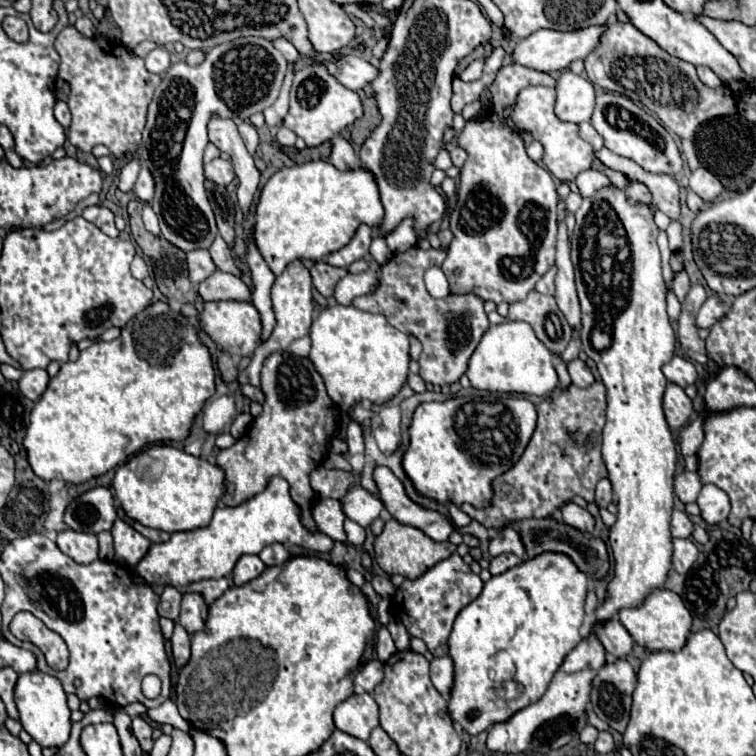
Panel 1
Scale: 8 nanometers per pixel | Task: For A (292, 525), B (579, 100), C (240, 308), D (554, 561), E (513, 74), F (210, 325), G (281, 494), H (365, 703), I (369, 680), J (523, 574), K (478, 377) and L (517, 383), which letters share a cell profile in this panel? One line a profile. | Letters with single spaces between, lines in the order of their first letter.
A G
B
C F
D J
E
H
I
K L

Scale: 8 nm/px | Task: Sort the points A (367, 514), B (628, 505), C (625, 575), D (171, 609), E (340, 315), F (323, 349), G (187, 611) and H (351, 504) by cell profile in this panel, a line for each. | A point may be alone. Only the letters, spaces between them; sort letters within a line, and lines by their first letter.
A H
B C
D
E F
G

